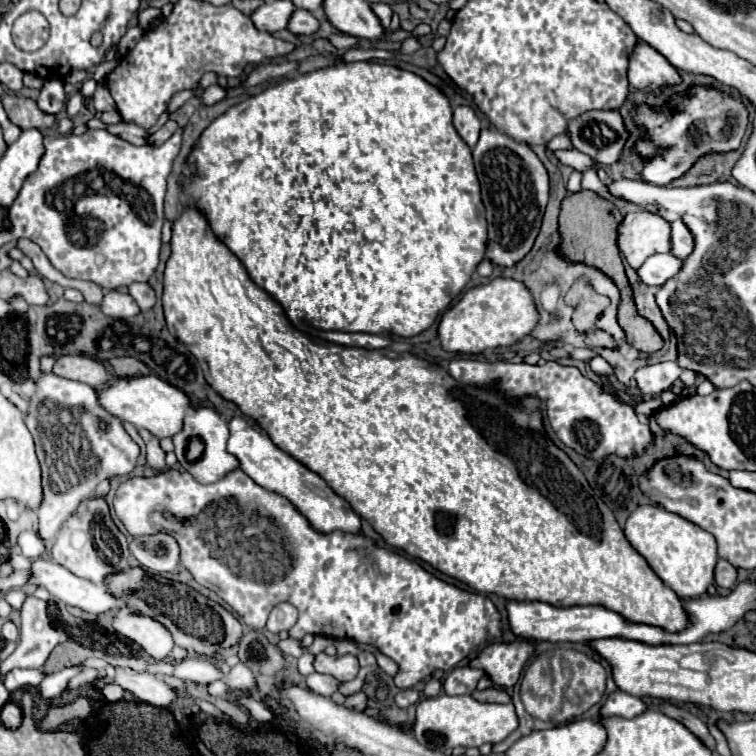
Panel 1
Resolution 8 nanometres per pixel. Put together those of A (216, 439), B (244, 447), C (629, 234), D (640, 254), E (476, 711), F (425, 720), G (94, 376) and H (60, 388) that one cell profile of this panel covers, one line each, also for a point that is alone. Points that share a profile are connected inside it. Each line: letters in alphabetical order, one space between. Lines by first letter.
A
B
C D
E F
G
H

